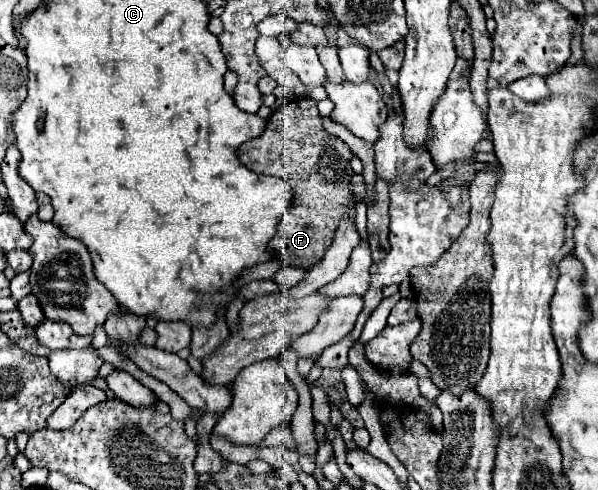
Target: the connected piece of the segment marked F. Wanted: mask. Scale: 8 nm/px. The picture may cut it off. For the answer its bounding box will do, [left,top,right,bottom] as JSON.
[238,97,354,269]

